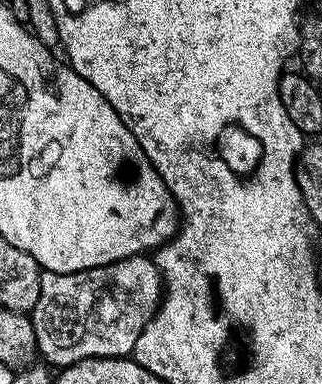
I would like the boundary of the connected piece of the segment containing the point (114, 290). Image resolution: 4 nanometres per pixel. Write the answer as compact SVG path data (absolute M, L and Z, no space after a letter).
M149 255L119 259L87 271L42 272L39 299L31 312L37 352L56 367L92 357L129 357L135 339L157 312L162 296L161 273Z

